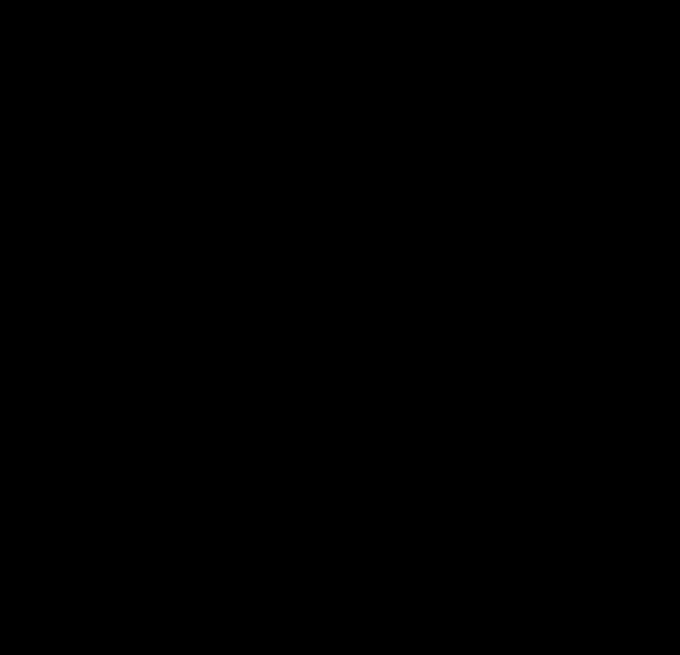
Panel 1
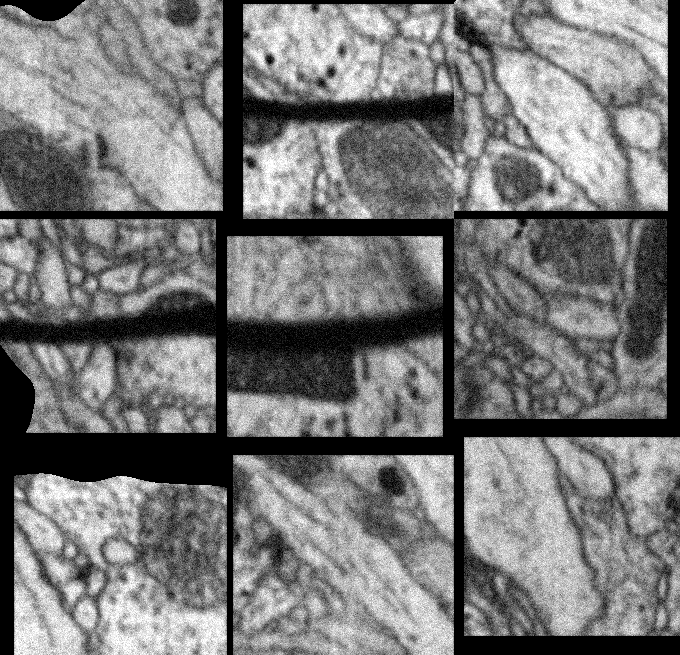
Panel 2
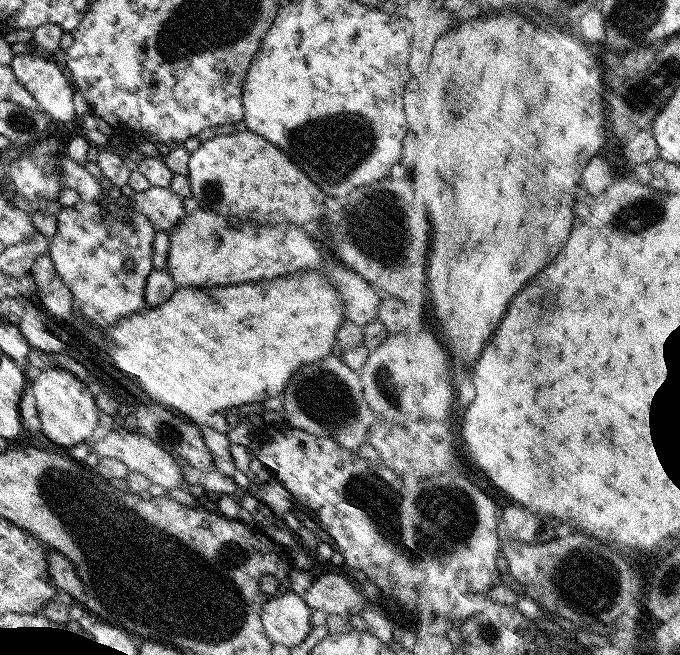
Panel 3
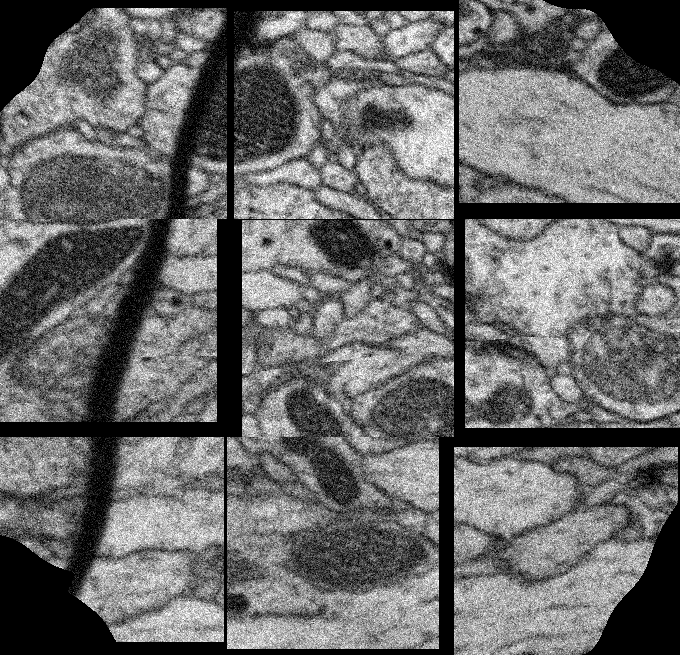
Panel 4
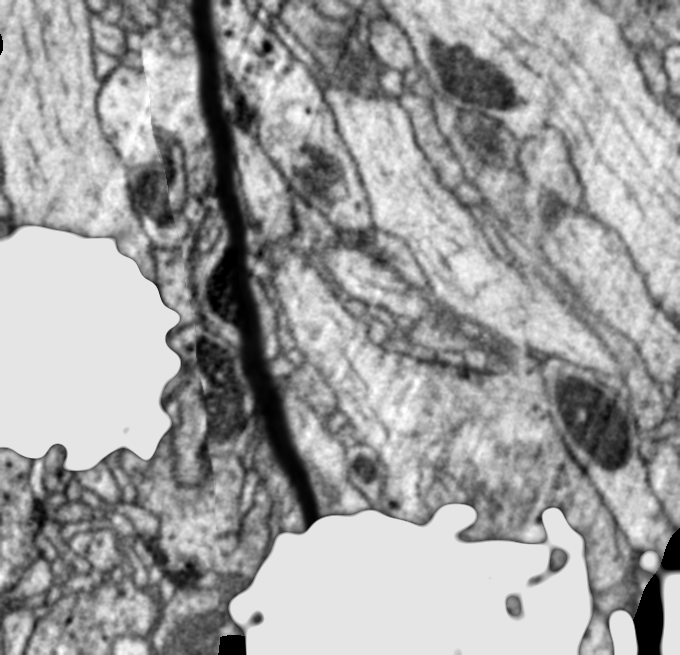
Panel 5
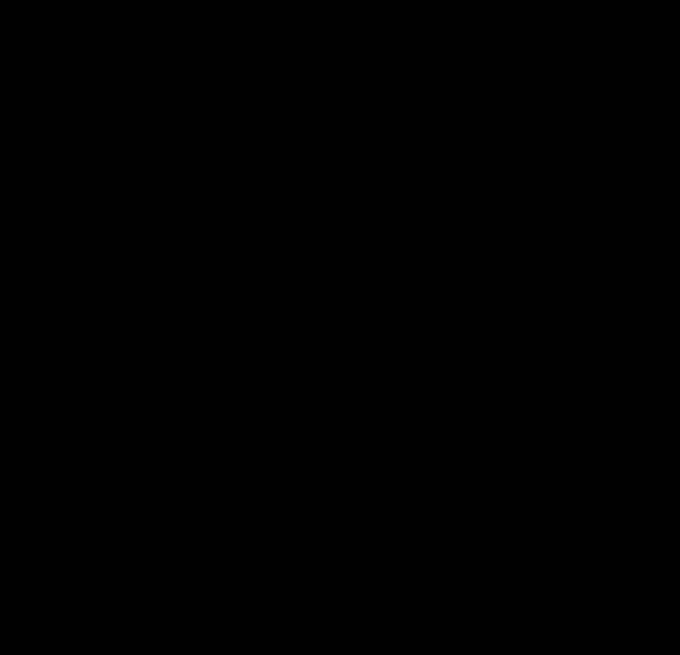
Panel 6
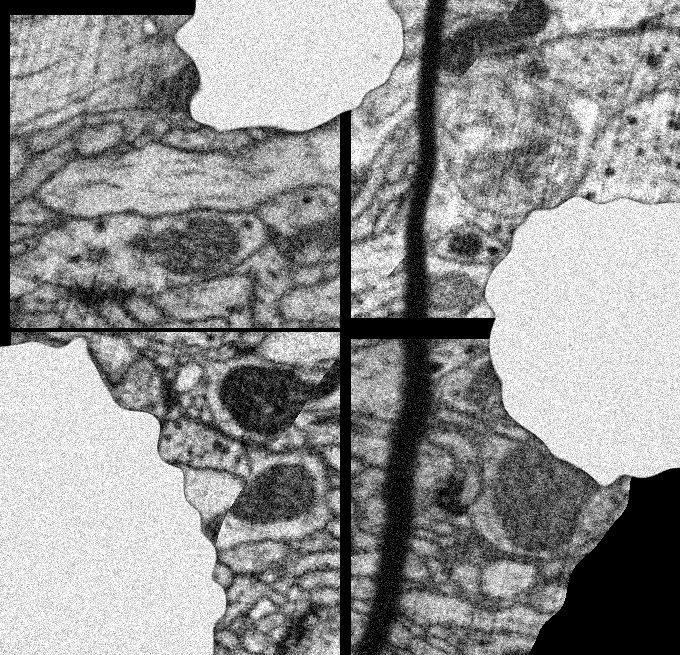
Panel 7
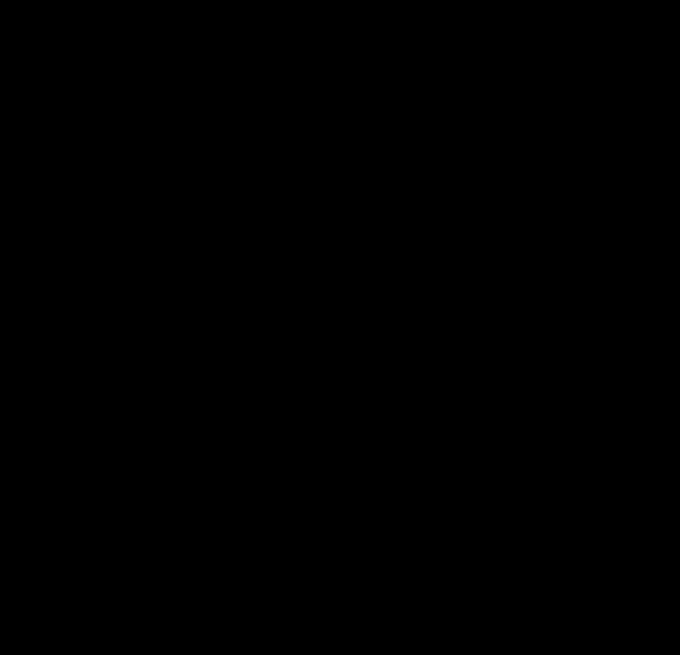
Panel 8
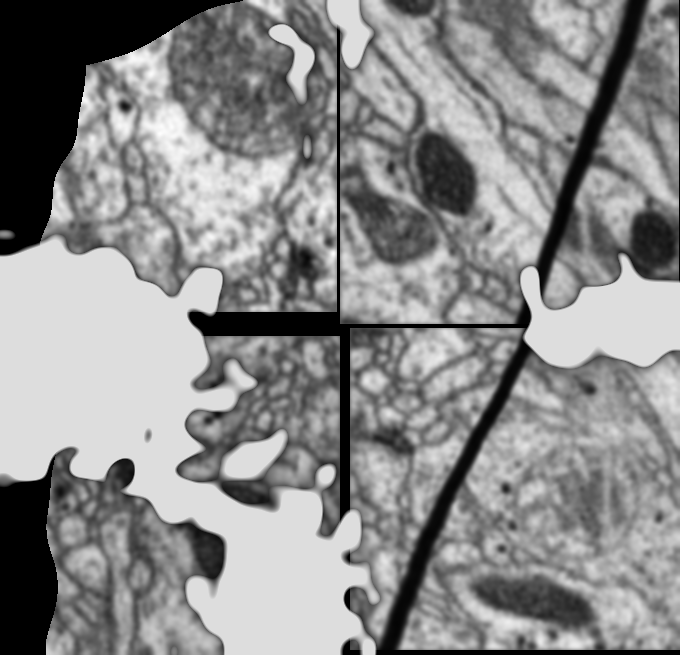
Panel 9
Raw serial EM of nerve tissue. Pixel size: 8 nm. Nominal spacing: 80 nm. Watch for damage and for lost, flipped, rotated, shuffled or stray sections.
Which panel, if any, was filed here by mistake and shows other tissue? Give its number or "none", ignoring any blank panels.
3

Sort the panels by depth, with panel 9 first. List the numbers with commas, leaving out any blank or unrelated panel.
9, 2, 4, 7, 5

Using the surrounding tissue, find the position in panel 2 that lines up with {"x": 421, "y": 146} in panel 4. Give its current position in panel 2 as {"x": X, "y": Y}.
{"x": 584, "y": 606}

